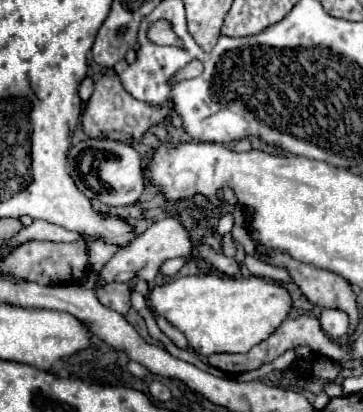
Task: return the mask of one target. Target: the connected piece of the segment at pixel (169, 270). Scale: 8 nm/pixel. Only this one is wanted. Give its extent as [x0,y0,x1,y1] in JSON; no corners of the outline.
[160,256,194,276]

